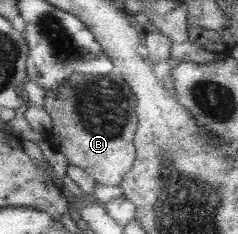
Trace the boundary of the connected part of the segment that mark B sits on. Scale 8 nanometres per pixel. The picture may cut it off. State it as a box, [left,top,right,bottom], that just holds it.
[45,70,138,186]

